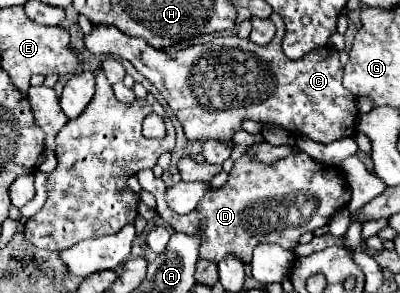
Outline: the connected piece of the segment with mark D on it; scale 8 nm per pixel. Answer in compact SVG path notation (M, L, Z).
M303 152L289 154L271 166L241 156L229 174L229 182L211 190L199 206L185 216L175 214L167 206L167 188L161 178L155 178L151 170L139 170L135 176L143 190L157 198L157 212L167 224L183 234L203 234L199 256L211 262L219 262L227 254L235 254L239 260L251 262L253 248L263 242L273 242L293 250L299 244L301 234L329 224L333 214L351 200L343 174L337 168L311 160Z

